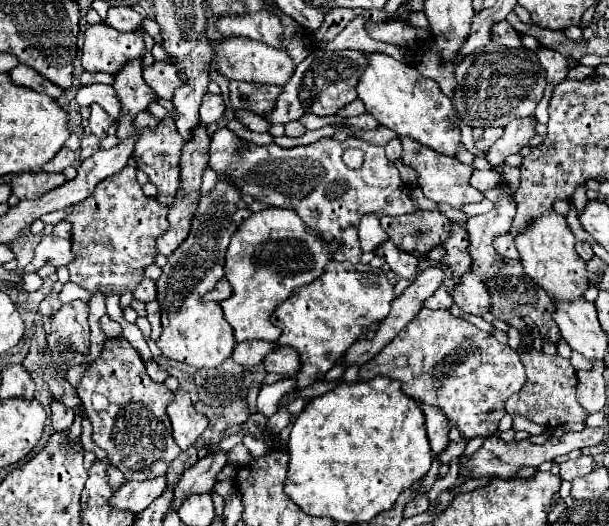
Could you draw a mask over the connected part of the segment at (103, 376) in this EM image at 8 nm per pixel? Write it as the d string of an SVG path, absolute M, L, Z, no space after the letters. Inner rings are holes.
M116 337L104 341L100 357L86 369L78 385L78 395L92 421L94 443L108 453L110 463L124 473L126 481L154 479L168 471L168 465L180 453L180 447L172 439L166 413L174 393L148 377L140 355L126 339Z

